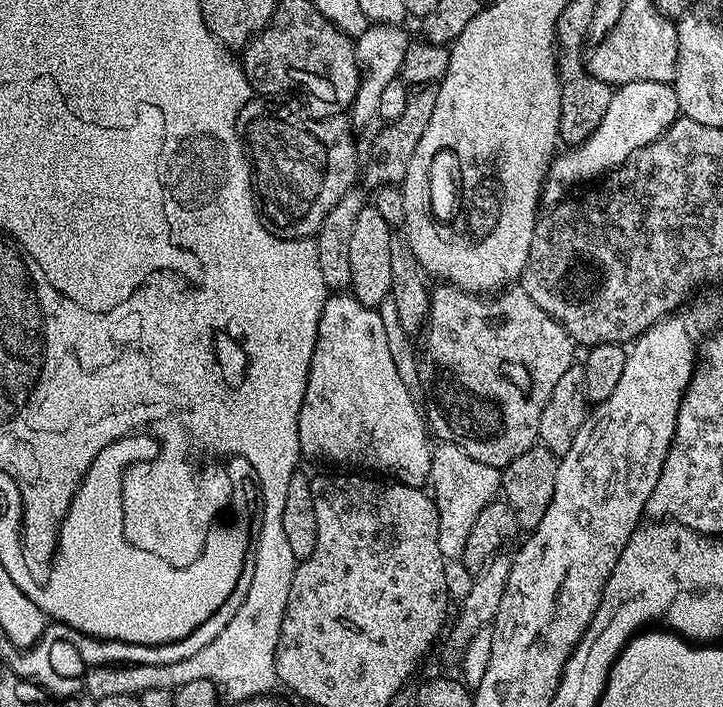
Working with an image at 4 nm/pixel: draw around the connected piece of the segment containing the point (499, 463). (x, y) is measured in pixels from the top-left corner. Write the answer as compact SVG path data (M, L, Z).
M437 283L428 298L428 323L422 339L424 345L418 348L425 390L422 412L431 435L445 444L462 446L470 458L501 470L538 443L542 410L546 410L558 378L570 370L572 355L578 351L571 334L519 286L508 286L495 294L477 294L464 292L455 284Z

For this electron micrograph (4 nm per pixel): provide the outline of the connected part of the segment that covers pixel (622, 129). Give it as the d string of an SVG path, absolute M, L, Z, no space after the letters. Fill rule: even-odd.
M630 82L619 85L613 91L610 106L606 106L602 122L598 122L598 130L594 130L594 134L590 134L586 142L571 145L553 159L548 167L548 179L544 182L544 190L540 194L541 205L559 204L571 193L568 191L571 190L572 184L587 185L611 172L619 164L625 164L635 152L650 146L650 142L658 139L679 115L681 110L676 89L672 84Z

